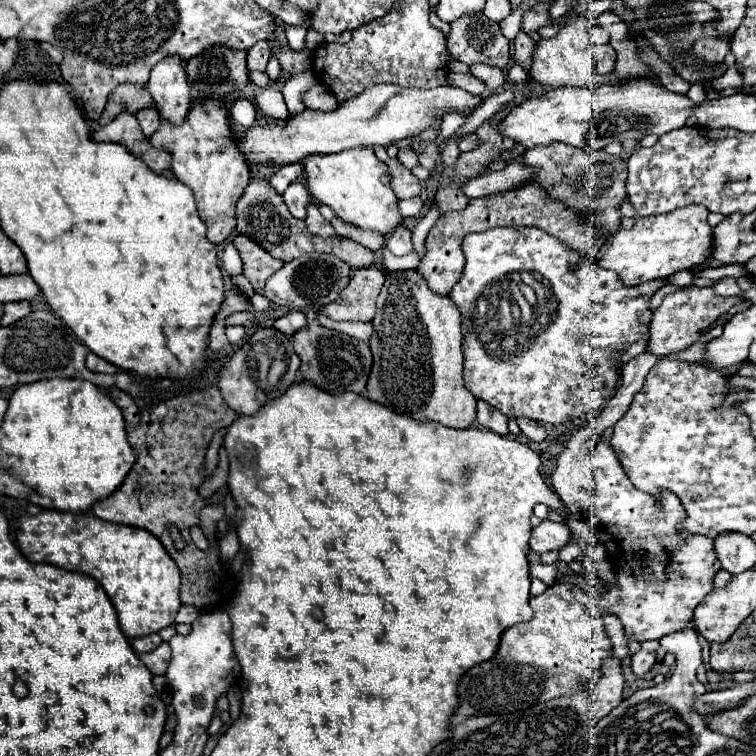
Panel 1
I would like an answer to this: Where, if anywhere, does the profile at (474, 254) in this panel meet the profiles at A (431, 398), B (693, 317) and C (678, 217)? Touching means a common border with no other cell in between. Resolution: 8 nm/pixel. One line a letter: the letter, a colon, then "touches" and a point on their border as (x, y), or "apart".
A: touches (461, 348)
B: touches (648, 330)
C: touches (622, 279)

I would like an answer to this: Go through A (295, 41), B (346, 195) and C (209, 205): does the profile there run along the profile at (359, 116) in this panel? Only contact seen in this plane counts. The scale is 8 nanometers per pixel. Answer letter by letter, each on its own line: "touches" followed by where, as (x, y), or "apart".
A: apart
B: touches (335, 152)
C: touches (243, 154)

